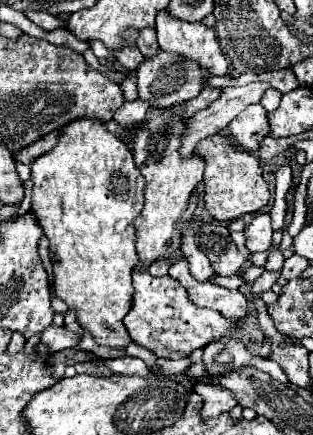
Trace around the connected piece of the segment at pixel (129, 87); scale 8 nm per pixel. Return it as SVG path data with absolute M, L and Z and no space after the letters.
M134 72L128 76L126 82L120 84L120 88L122 88L126 100L136 100L136 98L138 98L138 94L136 94L136 80L134 80Z

